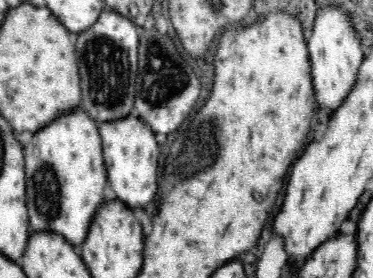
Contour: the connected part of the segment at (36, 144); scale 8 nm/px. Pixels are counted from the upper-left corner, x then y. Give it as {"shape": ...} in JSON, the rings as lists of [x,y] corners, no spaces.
{"shape":[[[76,107],[48,123],[24,145],[30,231],[56,231],[66,235],[72,245],[84,243],[91,221],[105,201],[107,170],[97,124],[82,107]]]}

